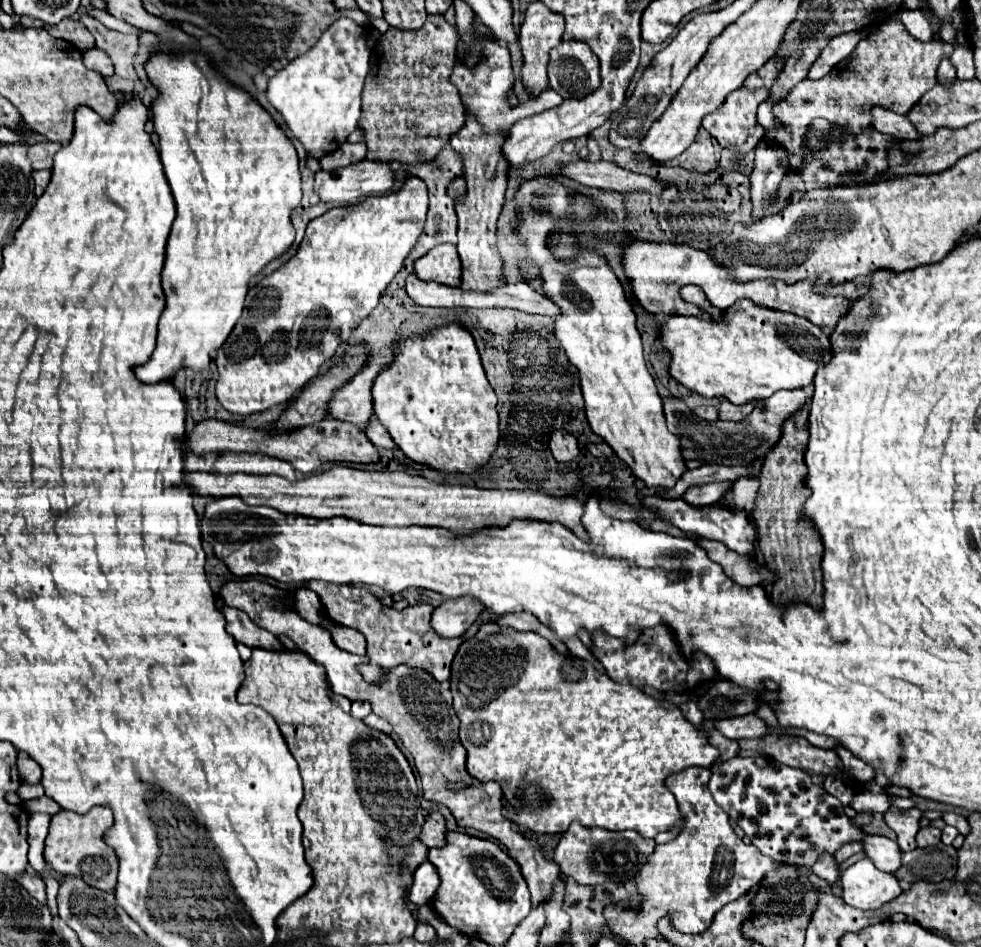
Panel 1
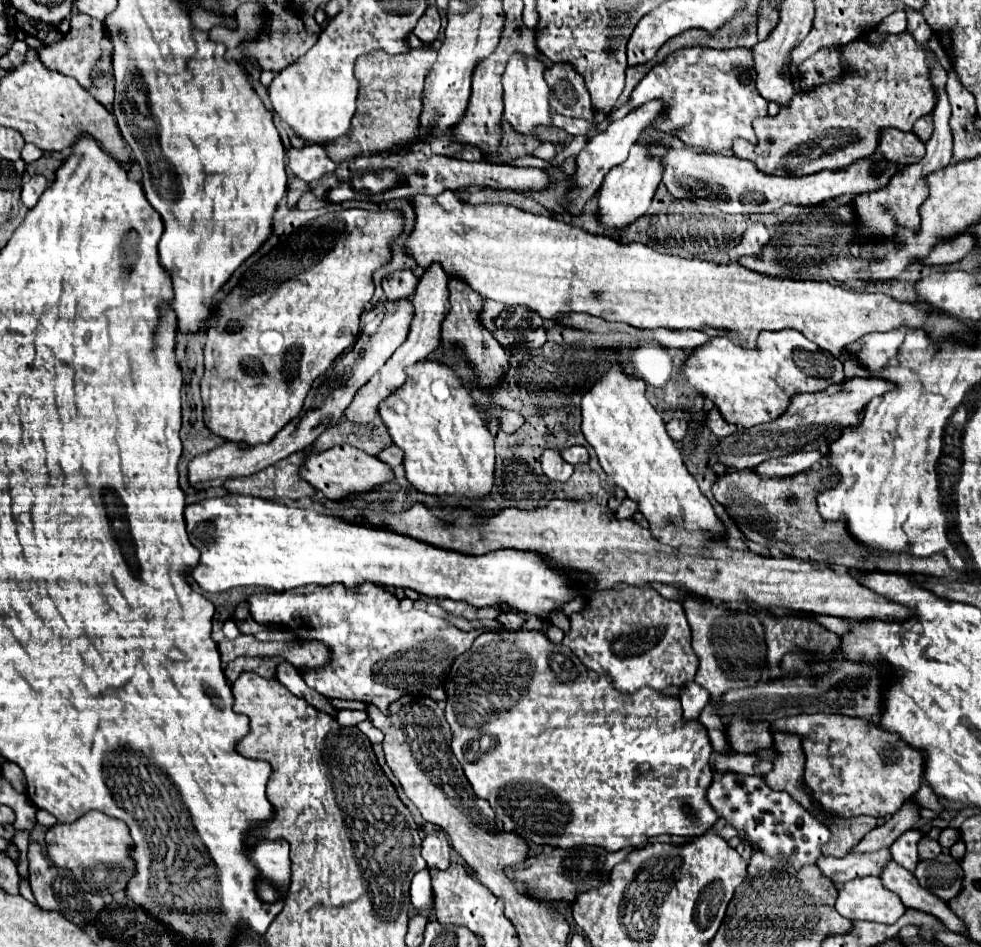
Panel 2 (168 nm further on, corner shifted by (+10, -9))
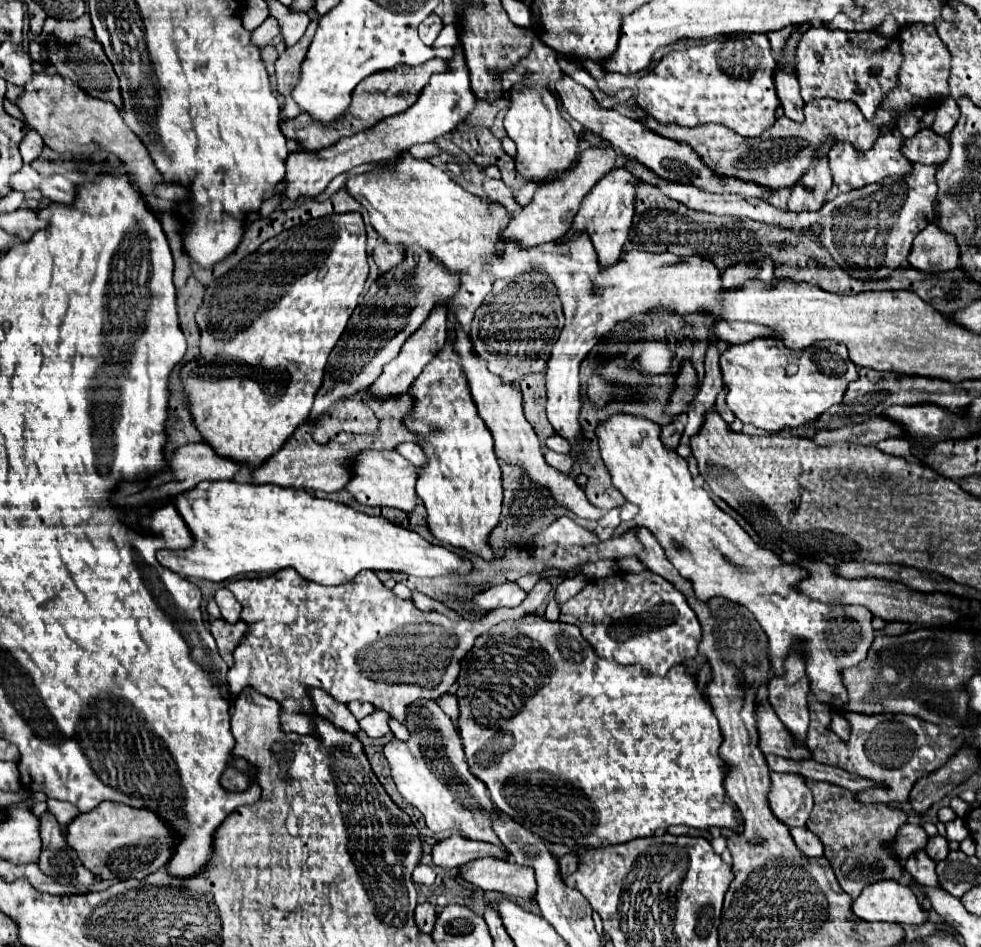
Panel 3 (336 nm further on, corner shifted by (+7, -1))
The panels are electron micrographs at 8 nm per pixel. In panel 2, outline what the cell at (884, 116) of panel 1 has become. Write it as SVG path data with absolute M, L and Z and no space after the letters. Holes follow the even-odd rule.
M894 127L880 131L878 151L890 163L898 163L898 165L916 163L922 159L922 149L924 149L924 143L910 131L906 133Z

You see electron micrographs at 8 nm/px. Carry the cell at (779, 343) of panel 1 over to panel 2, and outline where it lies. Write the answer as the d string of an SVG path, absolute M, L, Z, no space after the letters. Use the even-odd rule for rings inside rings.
M782 329L782 331L762 331L758 335L756 349L744 349L740 345L734 345L730 339L724 337L714 337L712 341L692 349L688 353L688 359L682 365L682 375L688 379L688 383L694 387L694 391L704 397L706 401L714 403L722 417L734 425L740 427L754 427L758 423L772 421L780 417L792 395L798 393L816 393L826 389L832 383L842 383L844 381L844 371L842 363L832 355L826 353L824 349L814 347L802 333L794 329Z

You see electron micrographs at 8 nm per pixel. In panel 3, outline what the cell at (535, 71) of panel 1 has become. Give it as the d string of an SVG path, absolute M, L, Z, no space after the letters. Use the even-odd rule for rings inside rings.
M525 89L511 93L511 105L505 115L505 131L517 145L517 171L539 183L549 183L559 179L565 171L577 165L579 161L579 139L573 133L571 125L561 119L557 97L547 89Z

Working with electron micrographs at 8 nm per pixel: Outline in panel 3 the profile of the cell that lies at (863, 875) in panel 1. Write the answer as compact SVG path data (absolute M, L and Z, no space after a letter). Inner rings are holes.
M879 881L867 885L853 901L853 913L863 921L905 925L923 925L929 921L929 915L919 905L915 893L897 881Z

